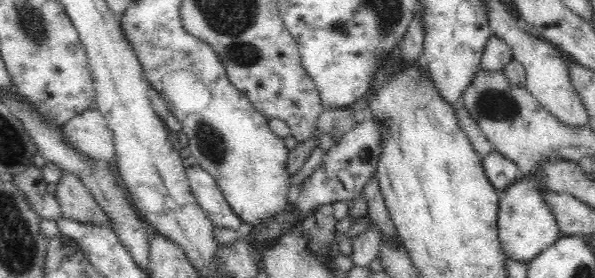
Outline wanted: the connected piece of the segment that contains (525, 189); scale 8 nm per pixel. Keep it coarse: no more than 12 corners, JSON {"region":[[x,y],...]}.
{"region":[[540,179],[499,191],[506,257],[531,261],[560,237]]}

